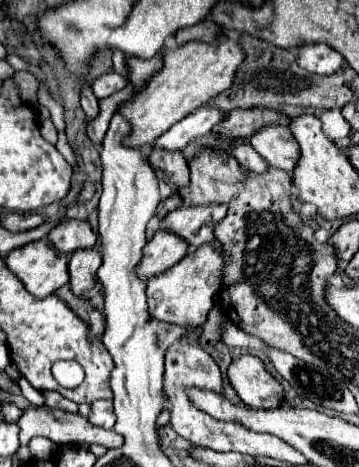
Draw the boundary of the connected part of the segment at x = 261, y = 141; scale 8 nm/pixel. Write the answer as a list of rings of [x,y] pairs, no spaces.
[[[280,124],[258,130],[250,138],[250,144],[272,168],[292,172],[300,160],[300,146],[296,144],[296,138],[292,136],[290,128]]]

